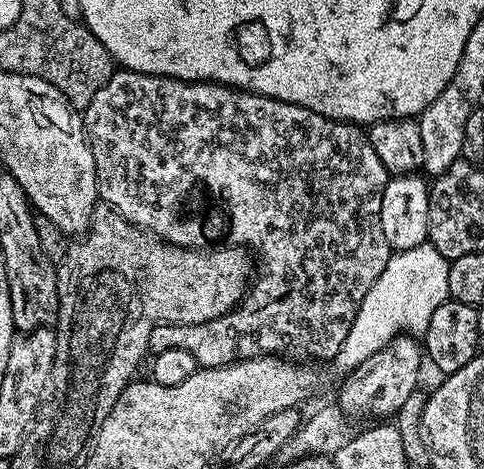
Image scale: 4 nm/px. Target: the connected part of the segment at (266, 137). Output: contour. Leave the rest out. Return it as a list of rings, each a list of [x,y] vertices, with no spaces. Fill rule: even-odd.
[[[125,69],[115,70],[111,79],[107,81],[107,84],[104,85],[104,87],[100,89],[98,93],[96,93],[96,97],[92,98],[91,103],[88,104],[84,110],[84,126],[90,141],[90,148],[94,154],[94,160],[96,161],[96,177],[98,178],[99,200],[101,200],[103,203],[107,203],[108,206],[120,212],[120,214],[122,214],[122,216],[124,216],[125,219],[129,221],[129,223],[133,223],[135,227],[141,227],[143,231],[157,237],[159,240],[161,240],[161,242],[173,243],[176,247],[206,249],[211,245],[230,244],[237,245],[243,249],[249,249],[251,252],[256,253],[256,267],[260,274],[253,280],[252,286],[246,298],[242,300],[240,306],[236,309],[236,319],[232,319],[232,321],[230,321],[230,318],[228,318],[226,315],[226,325],[228,325],[228,327],[234,327],[234,331],[236,331],[238,335],[242,335],[242,337],[230,337],[230,339],[228,339],[228,341],[232,341],[230,345],[238,345],[238,347],[216,347],[216,351],[218,351],[218,353],[214,351],[214,347],[200,347],[200,349],[198,349],[198,347],[194,347],[194,349],[196,349],[196,353],[198,353],[196,361],[198,362],[199,368],[224,367],[227,363],[237,363],[240,359],[257,359],[260,355],[297,357],[302,361],[306,361],[306,358],[311,355],[311,357],[314,359],[326,359],[326,361],[333,360],[334,356],[338,354],[340,345],[344,345],[344,337],[348,337],[348,333],[356,321],[356,313],[360,309],[360,305],[364,301],[364,297],[368,293],[368,289],[372,289],[372,285],[376,285],[376,277],[380,277],[380,273],[384,273],[384,265],[388,265],[388,261],[390,260],[390,256],[392,254],[392,249],[384,237],[384,229],[380,229],[380,205],[382,204],[382,194],[386,188],[388,172],[384,169],[384,165],[380,165],[380,157],[376,157],[376,149],[372,149],[367,132],[363,130],[361,126],[352,123],[343,123],[341,119],[329,119],[320,113],[309,111],[303,107],[297,107],[291,103],[285,103],[279,99],[267,99],[264,95],[253,95],[250,91],[239,91],[237,87],[225,87],[222,83],[185,83],[182,79],[169,79],[163,75],[145,75],[139,71],[128,71]],[[154,115],[170,115],[170,119],[172,119],[172,135],[180,135],[180,201],[124,201],[124,195],[126,195],[126,191],[130,191],[130,187],[132,187],[132,185],[130,185],[130,177],[132,177],[132,173],[130,173],[130,171],[132,171],[132,169],[128,169],[128,165],[126,165],[126,159],[132,159],[132,147],[134,147],[134,143],[136,143],[136,147],[134,147],[134,149],[140,149],[140,145],[142,145],[142,139],[144,139],[144,137],[146,137],[146,133],[148,133],[146,129],[150,129],[150,125],[158,125],[158,121],[154,119]],[[116,135],[118,135],[118,137],[120,137],[120,135],[122,135],[122,137],[128,137],[128,153],[126,153],[126,151],[122,151],[122,153],[120,153],[120,149],[122,149],[122,147],[120,147],[120,143],[118,143],[118,149],[114,147],[114,137],[116,137]]]

